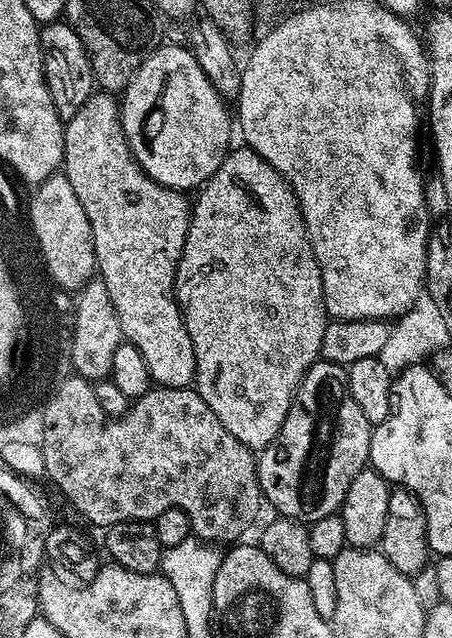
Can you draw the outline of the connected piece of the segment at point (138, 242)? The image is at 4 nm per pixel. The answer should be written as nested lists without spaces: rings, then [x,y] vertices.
[[[95,92],[88,103],[84,103],[84,107],[80,107],[80,111],[76,111],[76,115],[65,122],[64,143],[64,172],[68,183],[72,183],[72,191],[76,191],[76,199],[80,199],[80,207],[84,207],[84,215],[88,215],[94,254],[98,260],[96,269],[100,279],[108,287],[108,293],[112,295],[123,338],[136,346],[140,355],[144,355],[144,363],[148,363],[150,379],[155,386],[167,385],[185,389],[194,379],[196,355],[182,312],[178,309],[174,280],[188,235],[191,206],[182,198],[185,196],[179,190],[164,187],[143,173],[130,144],[126,142],[119,102],[109,93]]]

